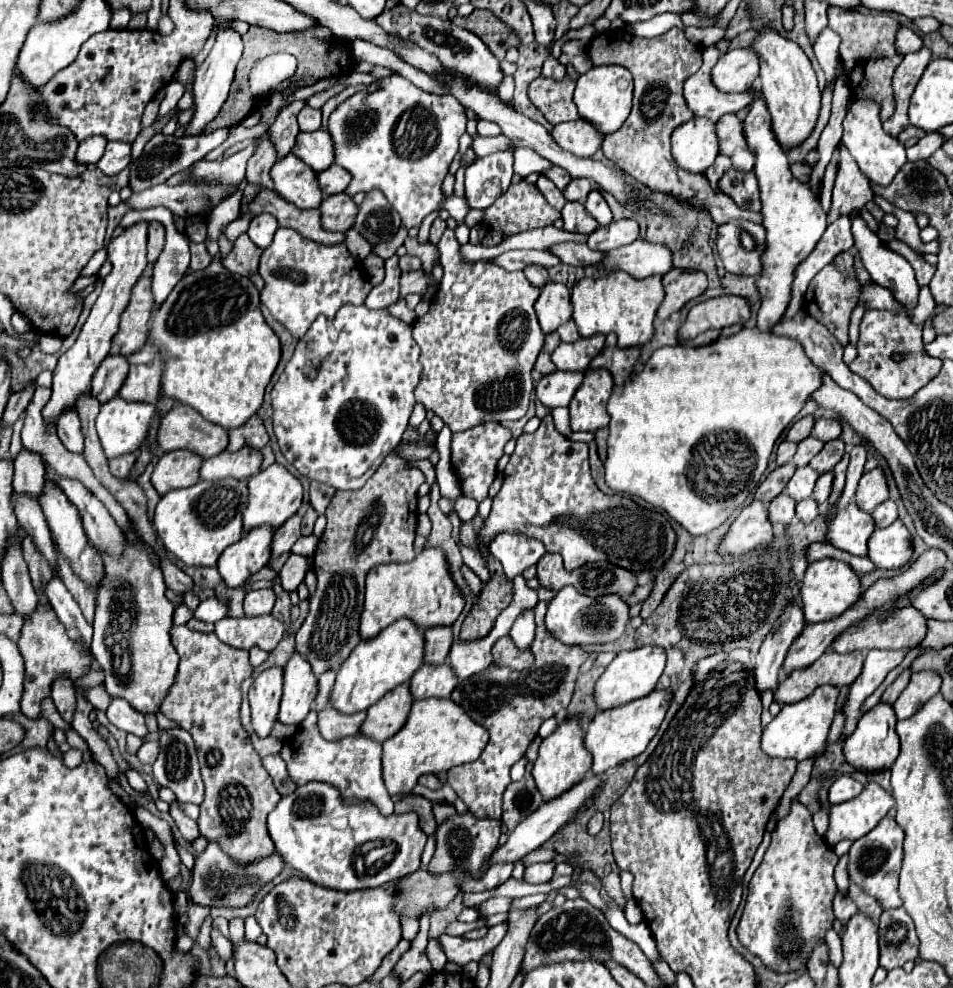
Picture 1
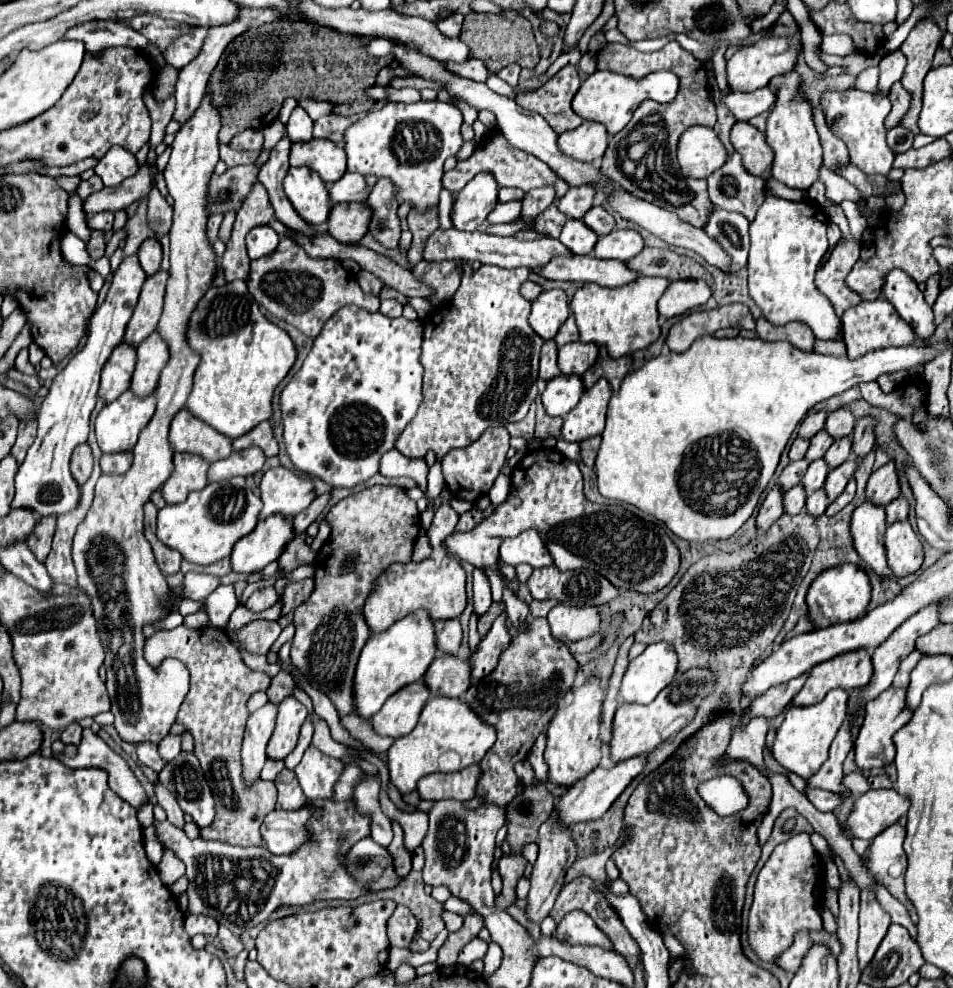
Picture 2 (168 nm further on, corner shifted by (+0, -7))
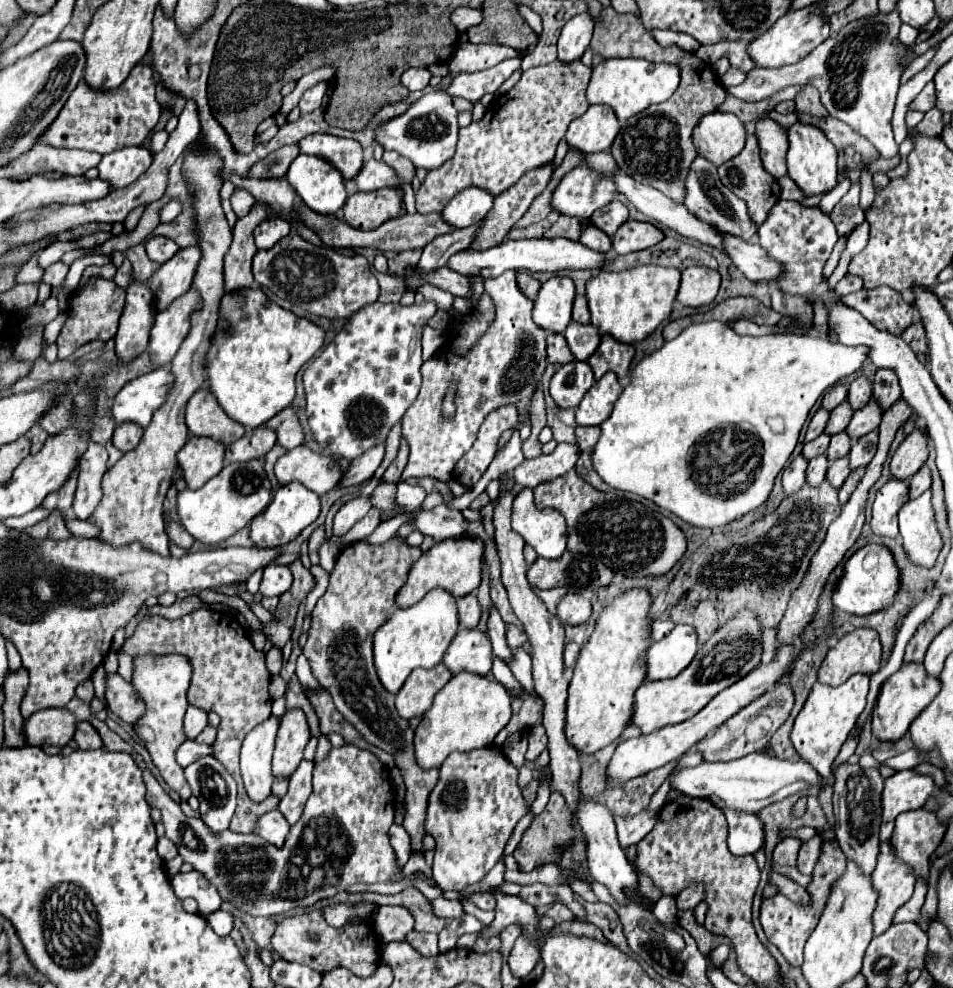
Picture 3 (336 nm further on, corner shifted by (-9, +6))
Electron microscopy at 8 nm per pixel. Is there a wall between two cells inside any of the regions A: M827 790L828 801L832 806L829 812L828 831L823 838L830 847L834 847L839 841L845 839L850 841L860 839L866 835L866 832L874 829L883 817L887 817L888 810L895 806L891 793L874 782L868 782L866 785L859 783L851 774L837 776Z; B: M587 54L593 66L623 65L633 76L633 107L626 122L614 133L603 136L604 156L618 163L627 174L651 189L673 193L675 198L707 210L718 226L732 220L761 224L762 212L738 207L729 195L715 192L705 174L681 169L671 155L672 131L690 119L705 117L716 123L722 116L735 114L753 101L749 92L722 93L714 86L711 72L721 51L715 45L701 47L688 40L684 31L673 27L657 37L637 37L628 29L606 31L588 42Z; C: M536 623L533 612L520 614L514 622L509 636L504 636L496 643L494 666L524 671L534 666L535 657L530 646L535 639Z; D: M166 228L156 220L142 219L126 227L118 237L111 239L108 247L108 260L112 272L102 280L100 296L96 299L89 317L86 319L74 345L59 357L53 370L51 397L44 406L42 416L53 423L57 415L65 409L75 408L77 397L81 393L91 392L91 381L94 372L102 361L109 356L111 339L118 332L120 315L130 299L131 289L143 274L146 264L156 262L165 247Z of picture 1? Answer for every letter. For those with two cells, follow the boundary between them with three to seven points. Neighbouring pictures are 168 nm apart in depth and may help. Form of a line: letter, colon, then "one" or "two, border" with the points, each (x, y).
A: two, border (865, 785), (856, 796), (832, 805)
B: two, border (702, 47), (701, 65), (682, 85), (682, 96), (687, 107), (695, 117)
C: two, border (509, 635), (518, 647), (529, 650)
D: two, border (150, 221), (147, 228), (146, 244), (146, 258), (149, 261)

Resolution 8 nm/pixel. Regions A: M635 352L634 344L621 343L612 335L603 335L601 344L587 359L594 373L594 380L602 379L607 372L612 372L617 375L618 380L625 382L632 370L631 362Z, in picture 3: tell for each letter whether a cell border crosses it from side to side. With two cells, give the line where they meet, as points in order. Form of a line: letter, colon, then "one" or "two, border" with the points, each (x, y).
A: one

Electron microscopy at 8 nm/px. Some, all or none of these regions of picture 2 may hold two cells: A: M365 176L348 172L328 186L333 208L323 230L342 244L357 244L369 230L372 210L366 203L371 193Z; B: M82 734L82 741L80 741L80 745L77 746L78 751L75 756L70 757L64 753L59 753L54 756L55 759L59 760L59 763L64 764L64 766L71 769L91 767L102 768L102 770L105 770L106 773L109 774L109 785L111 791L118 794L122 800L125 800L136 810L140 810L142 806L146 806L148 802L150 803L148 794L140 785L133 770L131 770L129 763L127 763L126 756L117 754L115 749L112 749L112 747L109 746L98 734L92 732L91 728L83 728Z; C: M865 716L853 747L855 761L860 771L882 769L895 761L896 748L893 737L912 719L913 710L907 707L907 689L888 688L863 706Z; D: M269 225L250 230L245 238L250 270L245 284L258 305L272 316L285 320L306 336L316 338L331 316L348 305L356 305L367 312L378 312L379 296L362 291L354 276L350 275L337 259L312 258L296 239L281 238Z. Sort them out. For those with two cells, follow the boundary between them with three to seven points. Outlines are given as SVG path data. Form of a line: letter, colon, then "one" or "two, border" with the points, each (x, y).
A: two, border (365, 203), (349, 201), (333, 204)
B: one
C: one
D: two, border (281, 238), (268, 255), (251, 260)

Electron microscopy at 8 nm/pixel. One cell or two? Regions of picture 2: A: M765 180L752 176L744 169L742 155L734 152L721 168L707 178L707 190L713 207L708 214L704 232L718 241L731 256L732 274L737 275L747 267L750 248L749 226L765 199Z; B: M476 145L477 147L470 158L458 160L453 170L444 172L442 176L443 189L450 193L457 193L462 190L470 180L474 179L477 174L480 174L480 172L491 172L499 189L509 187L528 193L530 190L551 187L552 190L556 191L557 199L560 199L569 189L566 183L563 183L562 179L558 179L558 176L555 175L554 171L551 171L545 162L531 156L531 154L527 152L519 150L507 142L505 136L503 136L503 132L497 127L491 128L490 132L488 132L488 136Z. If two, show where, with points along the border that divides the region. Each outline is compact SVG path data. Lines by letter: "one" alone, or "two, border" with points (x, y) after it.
A: two, border (713, 206), (738, 211), (749, 223)
B: one

